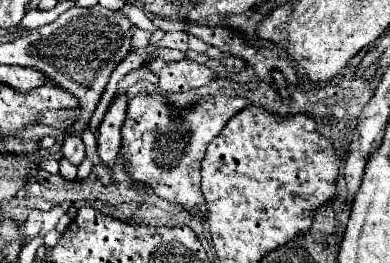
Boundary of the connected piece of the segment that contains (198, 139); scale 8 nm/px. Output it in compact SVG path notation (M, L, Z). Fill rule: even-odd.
M140 92L128 104L128 120L122 128L124 166L136 182L150 184L154 192L170 202L182 204L188 212L206 214L204 196L200 190L200 164L208 142L222 132L226 122L248 106L244 98L206 96L188 110L176 110L166 104L160 94Z

